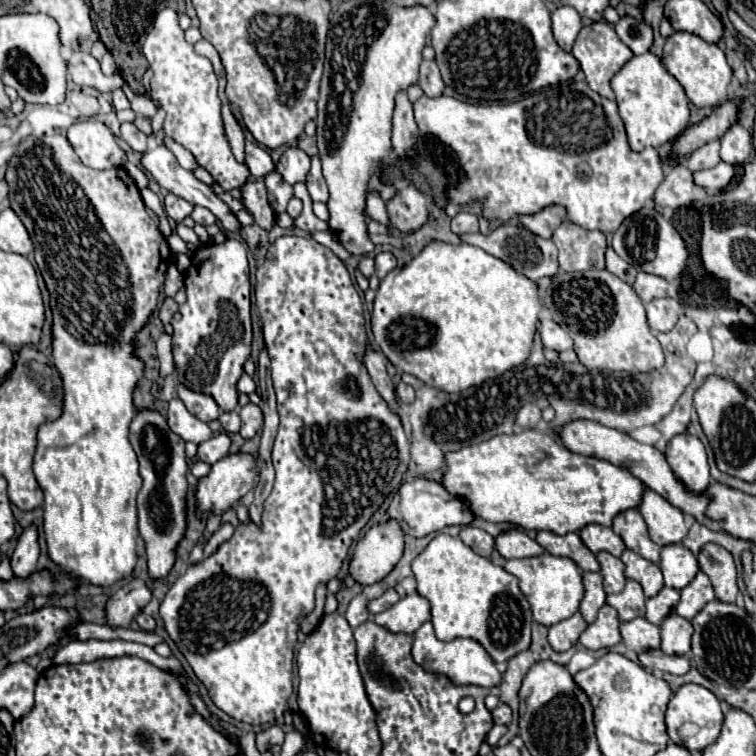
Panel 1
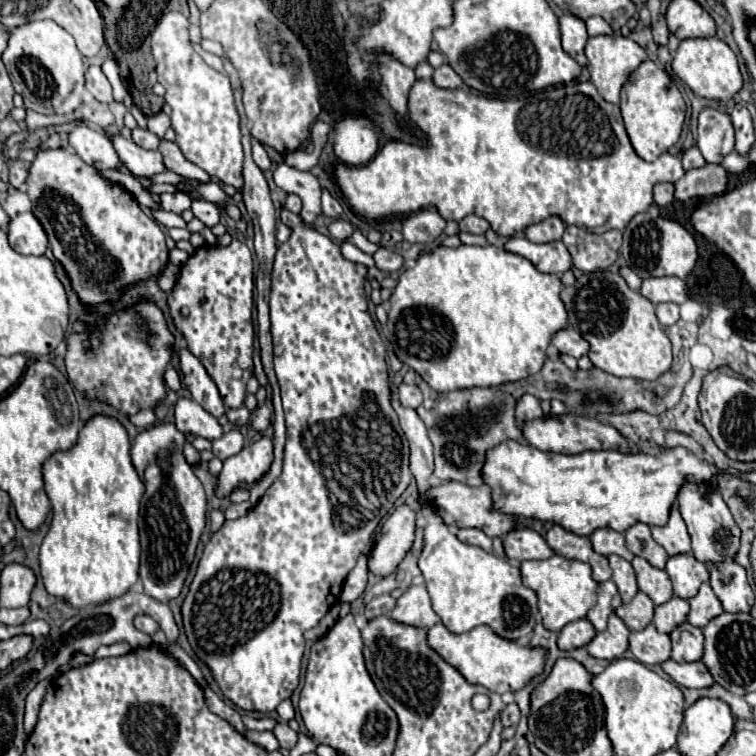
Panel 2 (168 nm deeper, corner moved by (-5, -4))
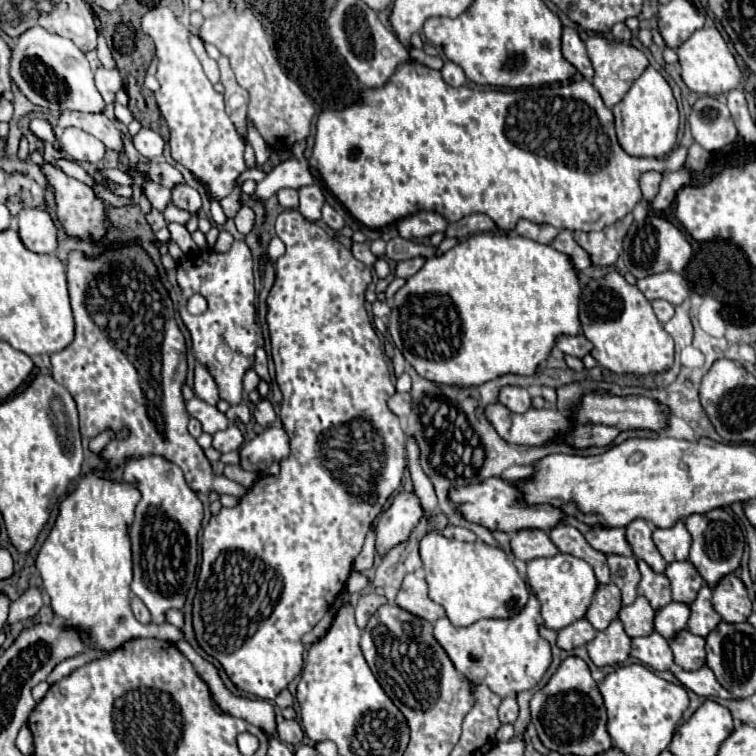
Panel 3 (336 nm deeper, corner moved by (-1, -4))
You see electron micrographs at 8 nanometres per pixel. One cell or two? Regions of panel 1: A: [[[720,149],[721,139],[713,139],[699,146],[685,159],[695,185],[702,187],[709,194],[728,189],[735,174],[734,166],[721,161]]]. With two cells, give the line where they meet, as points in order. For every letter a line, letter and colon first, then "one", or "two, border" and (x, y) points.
A: two, border (720, 159), (715, 165), (701, 168), (693, 174)

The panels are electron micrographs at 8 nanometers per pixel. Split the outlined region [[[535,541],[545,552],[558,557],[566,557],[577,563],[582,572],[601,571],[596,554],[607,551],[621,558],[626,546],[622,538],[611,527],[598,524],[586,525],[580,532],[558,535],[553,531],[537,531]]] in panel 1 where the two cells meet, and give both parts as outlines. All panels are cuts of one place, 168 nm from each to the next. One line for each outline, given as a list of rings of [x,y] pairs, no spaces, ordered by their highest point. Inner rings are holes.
[[[598,524],[586,525],[579,534],[584,545],[595,554],[600,553],[600,551],[607,551],[614,557],[621,558],[627,549],[622,538],[616,535],[611,527]]]
[[[548,530],[537,532],[535,541],[545,549],[545,552],[572,559],[582,572],[601,571],[596,554],[584,545],[579,532],[567,533],[567,535],[558,535]]]

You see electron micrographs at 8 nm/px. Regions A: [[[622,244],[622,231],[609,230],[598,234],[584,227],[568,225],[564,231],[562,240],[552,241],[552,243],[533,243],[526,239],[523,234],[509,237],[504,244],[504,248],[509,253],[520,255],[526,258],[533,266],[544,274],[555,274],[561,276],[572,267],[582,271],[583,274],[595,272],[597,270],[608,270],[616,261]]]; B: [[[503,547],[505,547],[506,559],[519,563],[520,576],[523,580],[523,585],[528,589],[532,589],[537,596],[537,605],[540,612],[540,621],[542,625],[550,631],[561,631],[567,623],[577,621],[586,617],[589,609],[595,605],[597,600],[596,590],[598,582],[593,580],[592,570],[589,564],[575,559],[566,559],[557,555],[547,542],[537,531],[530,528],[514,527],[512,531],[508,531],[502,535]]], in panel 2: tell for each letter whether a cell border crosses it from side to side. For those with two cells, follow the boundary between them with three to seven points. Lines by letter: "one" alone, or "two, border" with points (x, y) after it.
A: two, border (562, 240), (569, 253), (572, 266)
B: two, border (555, 554), (547, 558), (525, 559), (519, 563)

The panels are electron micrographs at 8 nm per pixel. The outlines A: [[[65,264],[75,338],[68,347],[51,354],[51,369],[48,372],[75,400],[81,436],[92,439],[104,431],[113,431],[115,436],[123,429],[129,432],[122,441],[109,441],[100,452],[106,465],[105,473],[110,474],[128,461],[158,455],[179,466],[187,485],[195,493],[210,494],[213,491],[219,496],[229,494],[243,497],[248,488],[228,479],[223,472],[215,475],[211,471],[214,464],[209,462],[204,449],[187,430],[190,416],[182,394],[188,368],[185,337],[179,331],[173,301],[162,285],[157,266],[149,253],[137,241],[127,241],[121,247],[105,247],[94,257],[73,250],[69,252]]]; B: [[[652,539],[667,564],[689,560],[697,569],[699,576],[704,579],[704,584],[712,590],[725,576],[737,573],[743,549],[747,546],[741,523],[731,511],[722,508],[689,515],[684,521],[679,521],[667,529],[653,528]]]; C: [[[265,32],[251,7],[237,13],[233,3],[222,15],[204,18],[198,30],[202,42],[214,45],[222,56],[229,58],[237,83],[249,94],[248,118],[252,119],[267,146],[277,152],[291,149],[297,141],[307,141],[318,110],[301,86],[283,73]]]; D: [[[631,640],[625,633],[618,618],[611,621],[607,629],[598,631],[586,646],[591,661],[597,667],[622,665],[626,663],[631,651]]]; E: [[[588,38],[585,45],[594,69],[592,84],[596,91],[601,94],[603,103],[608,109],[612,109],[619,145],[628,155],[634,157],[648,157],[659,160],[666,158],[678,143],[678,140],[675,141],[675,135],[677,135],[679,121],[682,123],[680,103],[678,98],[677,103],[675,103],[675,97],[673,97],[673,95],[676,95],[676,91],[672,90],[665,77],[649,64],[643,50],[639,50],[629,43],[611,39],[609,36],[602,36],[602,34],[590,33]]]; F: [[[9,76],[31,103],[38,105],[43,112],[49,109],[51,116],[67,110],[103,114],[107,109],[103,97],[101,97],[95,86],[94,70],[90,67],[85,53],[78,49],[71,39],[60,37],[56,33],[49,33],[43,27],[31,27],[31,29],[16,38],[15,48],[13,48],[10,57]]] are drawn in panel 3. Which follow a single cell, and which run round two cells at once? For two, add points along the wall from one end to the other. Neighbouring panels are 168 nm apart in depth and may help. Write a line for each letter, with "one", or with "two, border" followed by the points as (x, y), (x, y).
A: one
B: two, border (684, 521), (685, 528), (691, 537), (688, 559)
C: one
D: one
E: two, border (649, 64), (630, 87), (612, 108)
F: one

